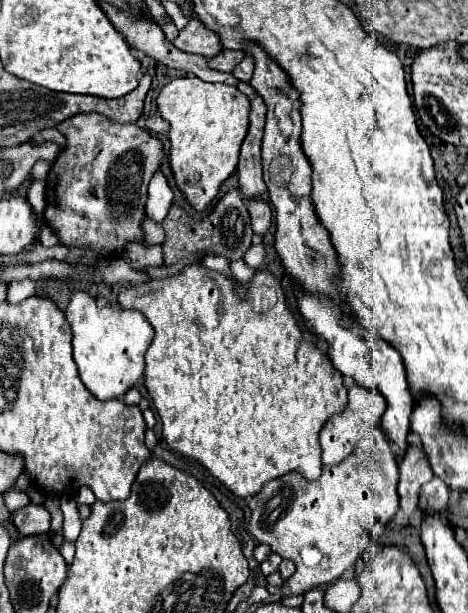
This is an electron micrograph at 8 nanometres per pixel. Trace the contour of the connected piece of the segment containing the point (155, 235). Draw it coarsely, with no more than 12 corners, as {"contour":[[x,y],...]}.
{"contour":[[151,219],[143,221],[145,243],[163,243],[163,229]]}

